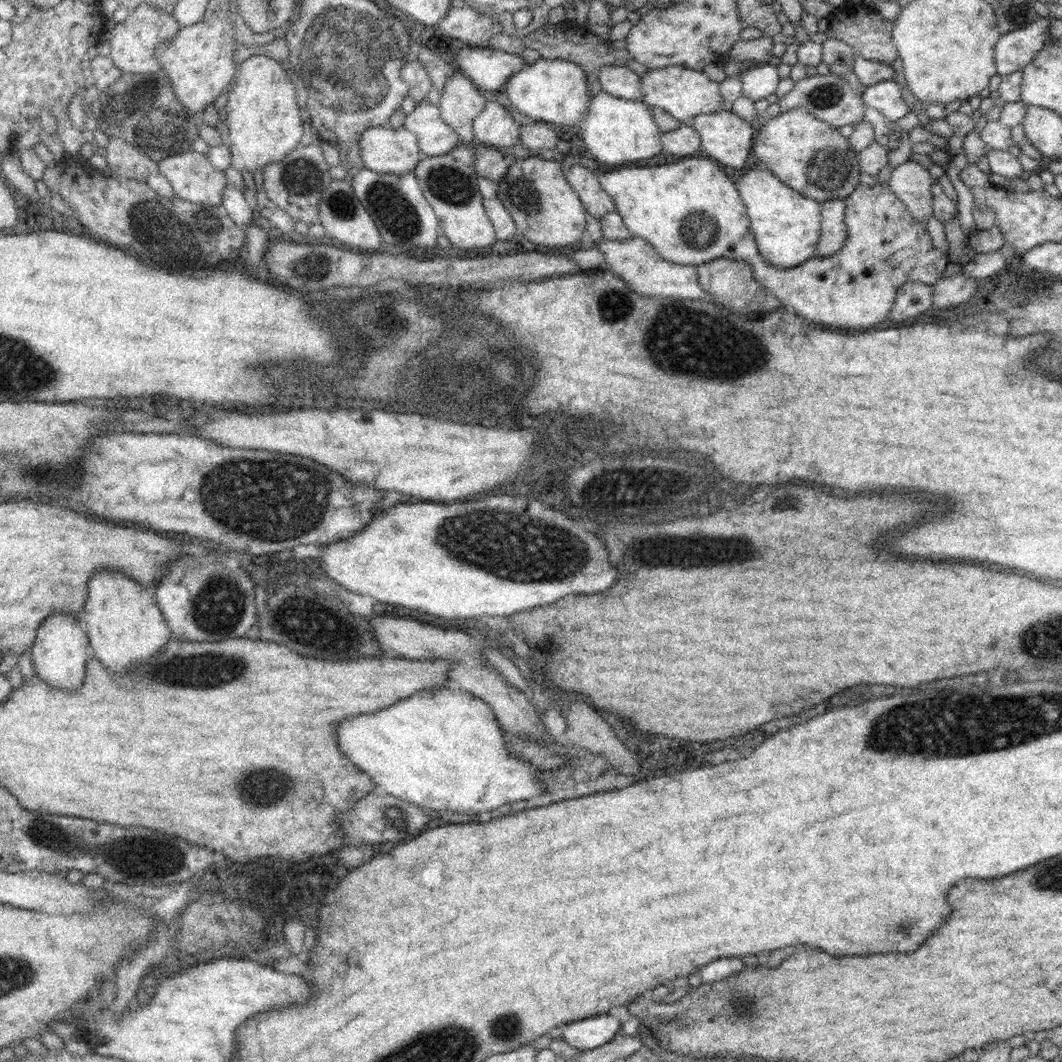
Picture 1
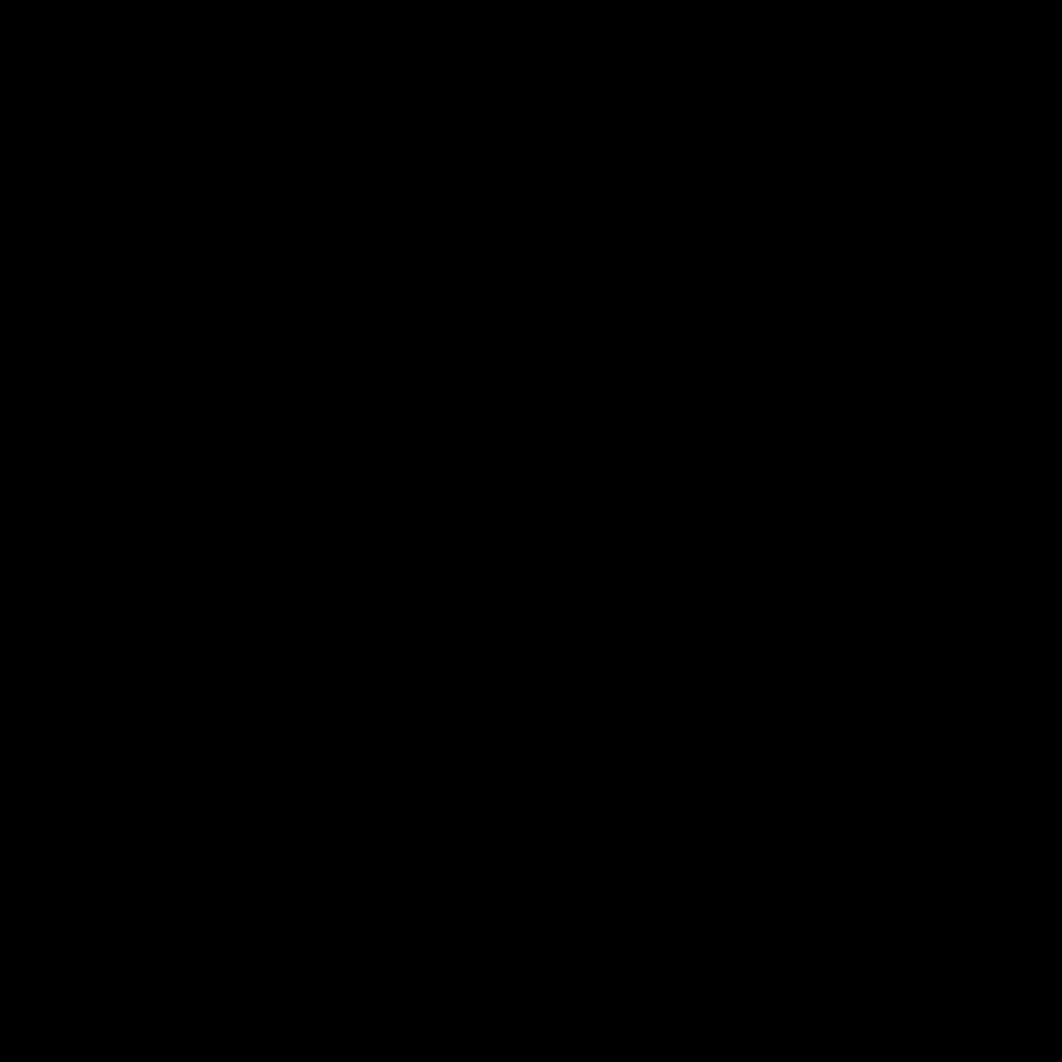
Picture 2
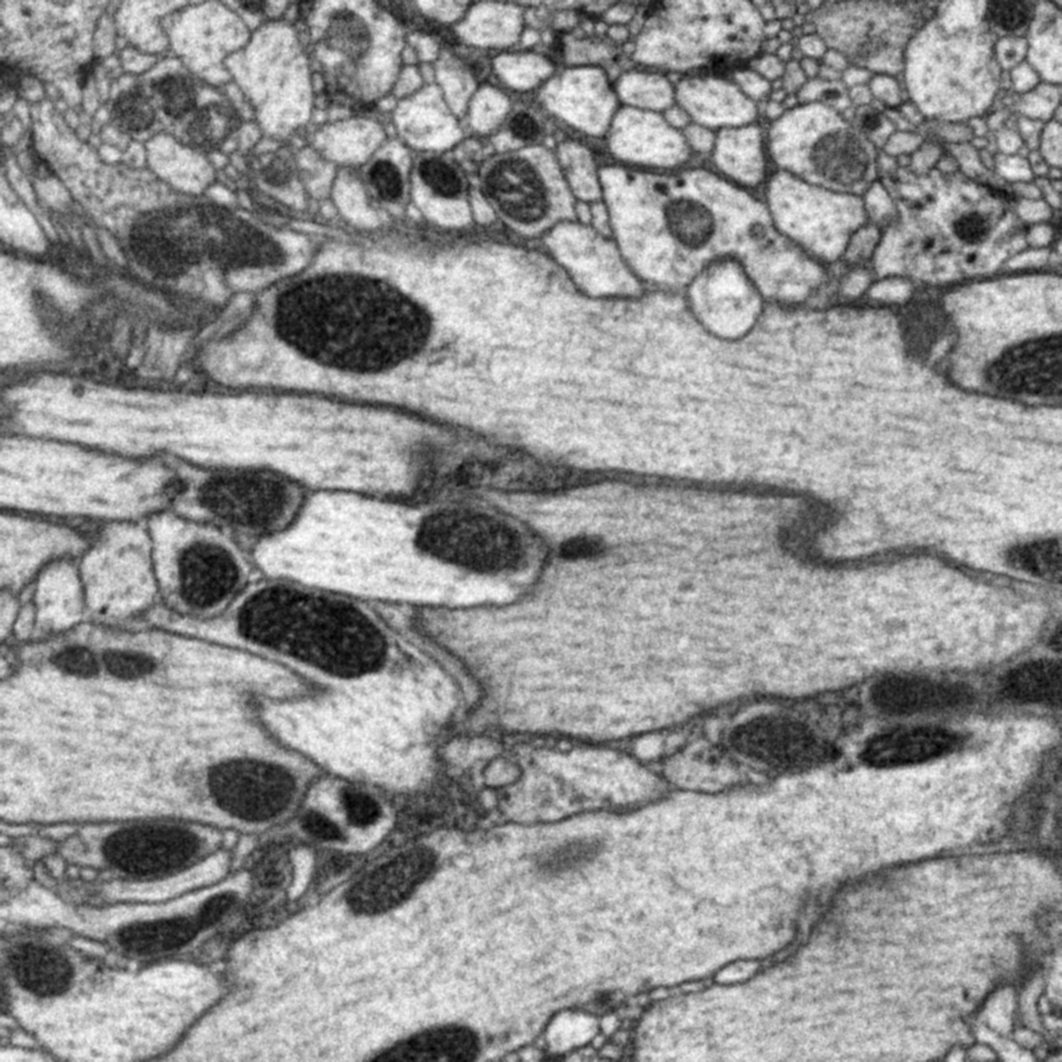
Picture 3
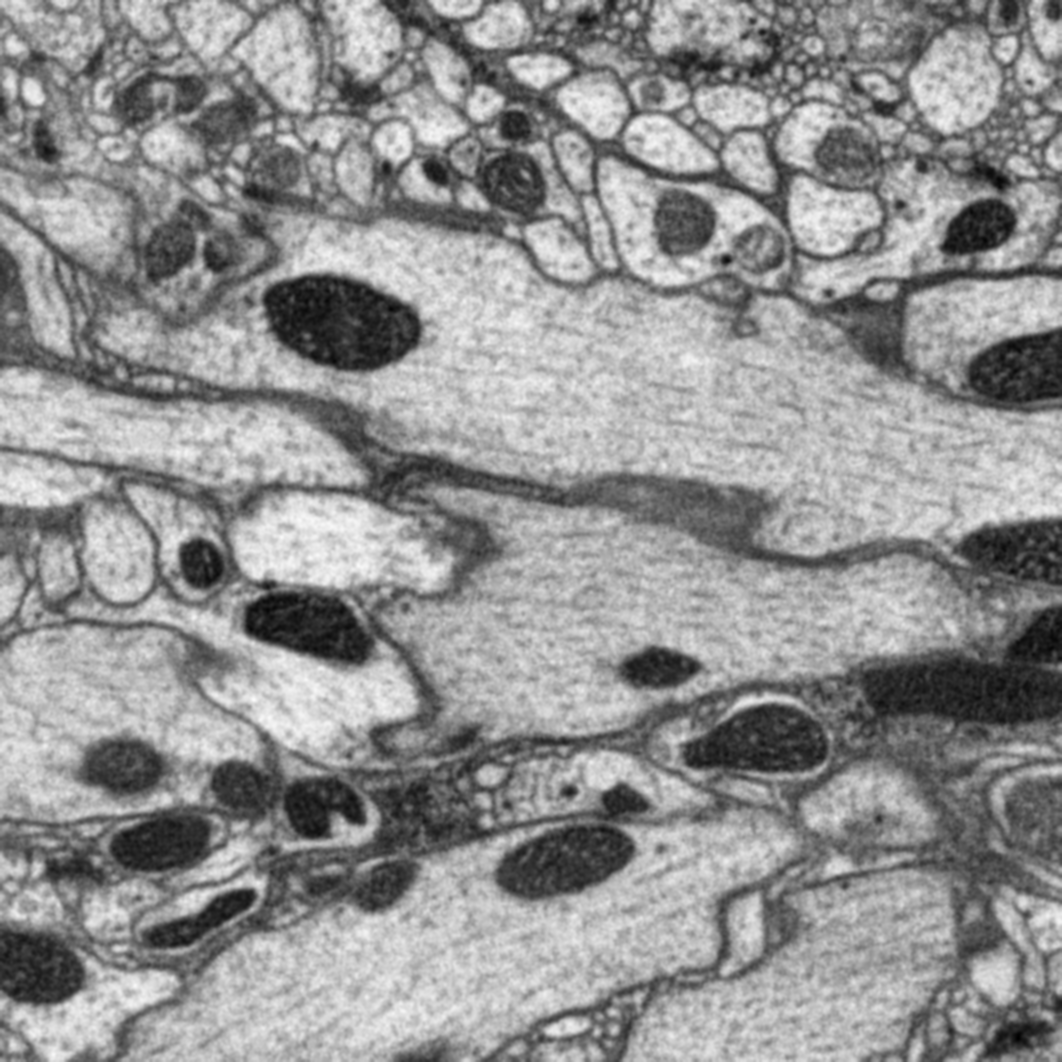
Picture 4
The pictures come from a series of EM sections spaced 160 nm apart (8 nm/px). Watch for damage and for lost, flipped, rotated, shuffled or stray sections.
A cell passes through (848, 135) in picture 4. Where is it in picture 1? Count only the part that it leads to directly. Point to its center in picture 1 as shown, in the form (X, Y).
(807, 155)

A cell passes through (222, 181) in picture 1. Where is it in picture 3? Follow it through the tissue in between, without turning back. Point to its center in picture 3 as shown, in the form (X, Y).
(187, 169)

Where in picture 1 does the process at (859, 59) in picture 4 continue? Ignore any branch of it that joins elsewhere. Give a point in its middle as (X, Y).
(856, 22)

